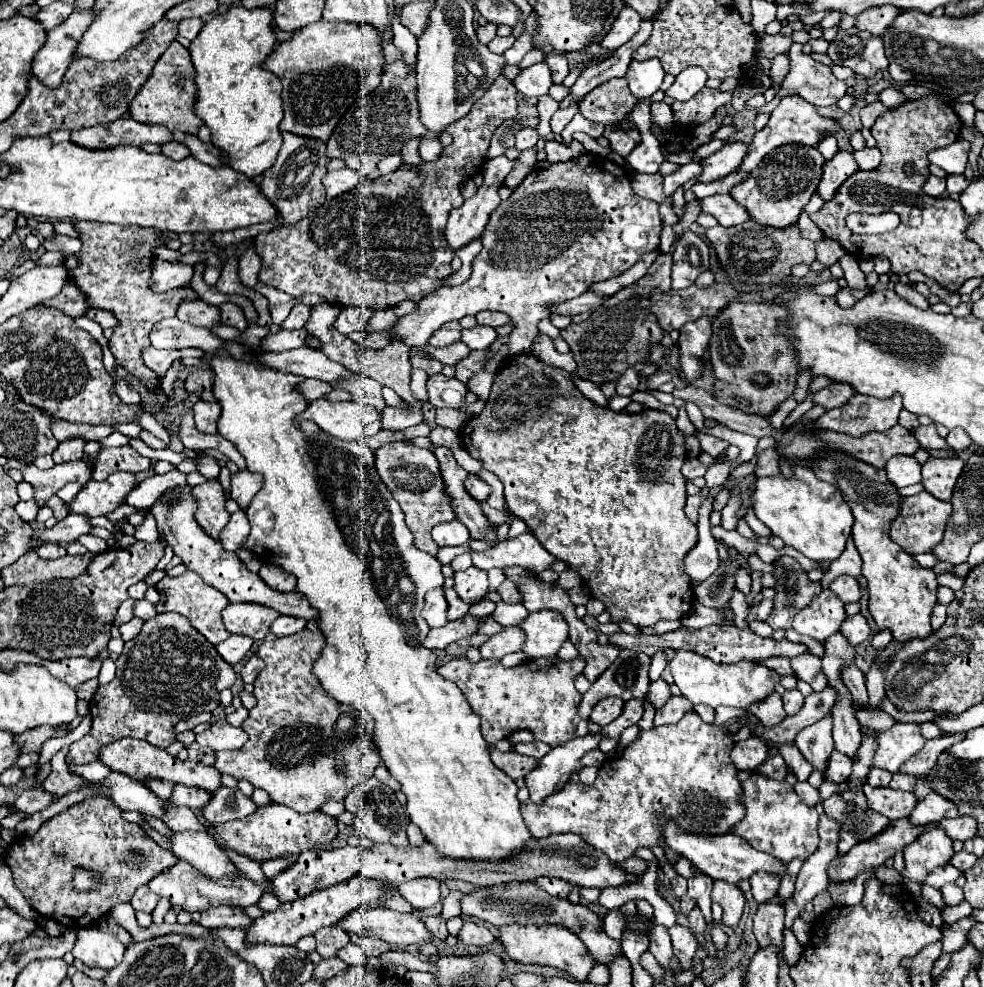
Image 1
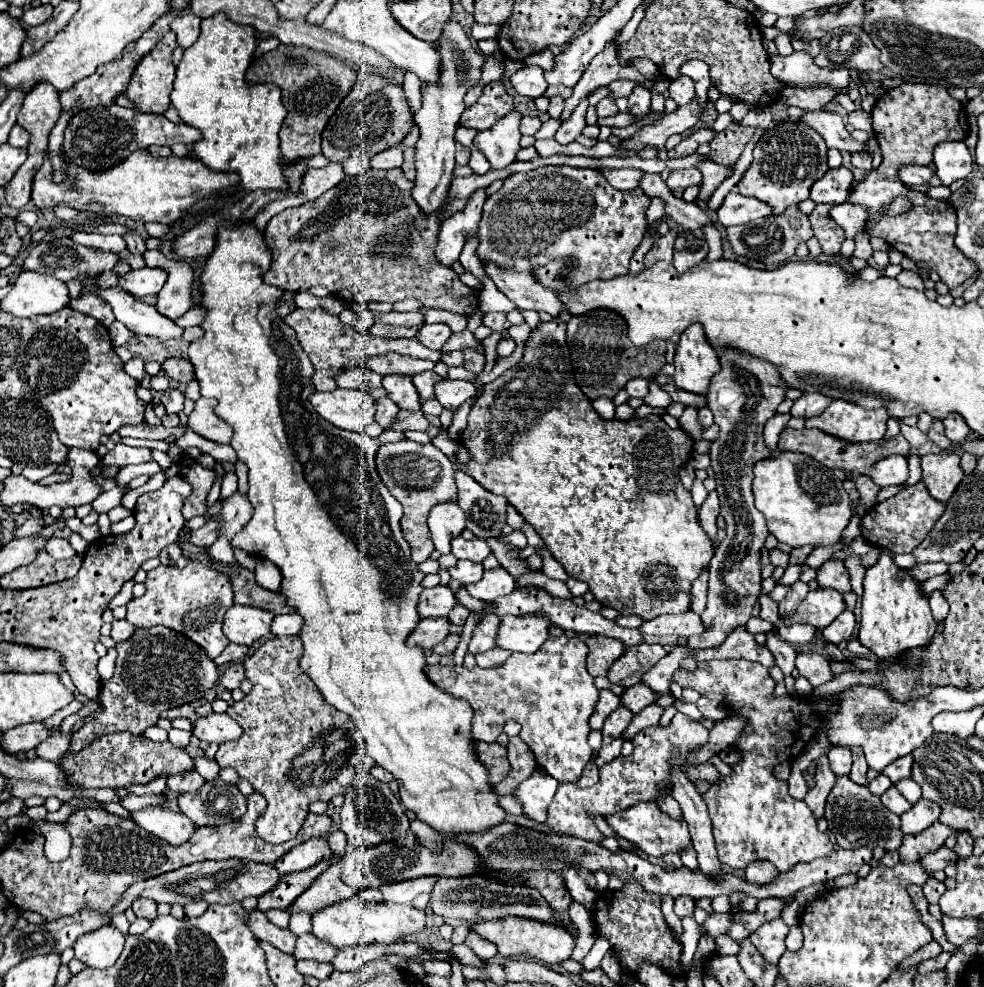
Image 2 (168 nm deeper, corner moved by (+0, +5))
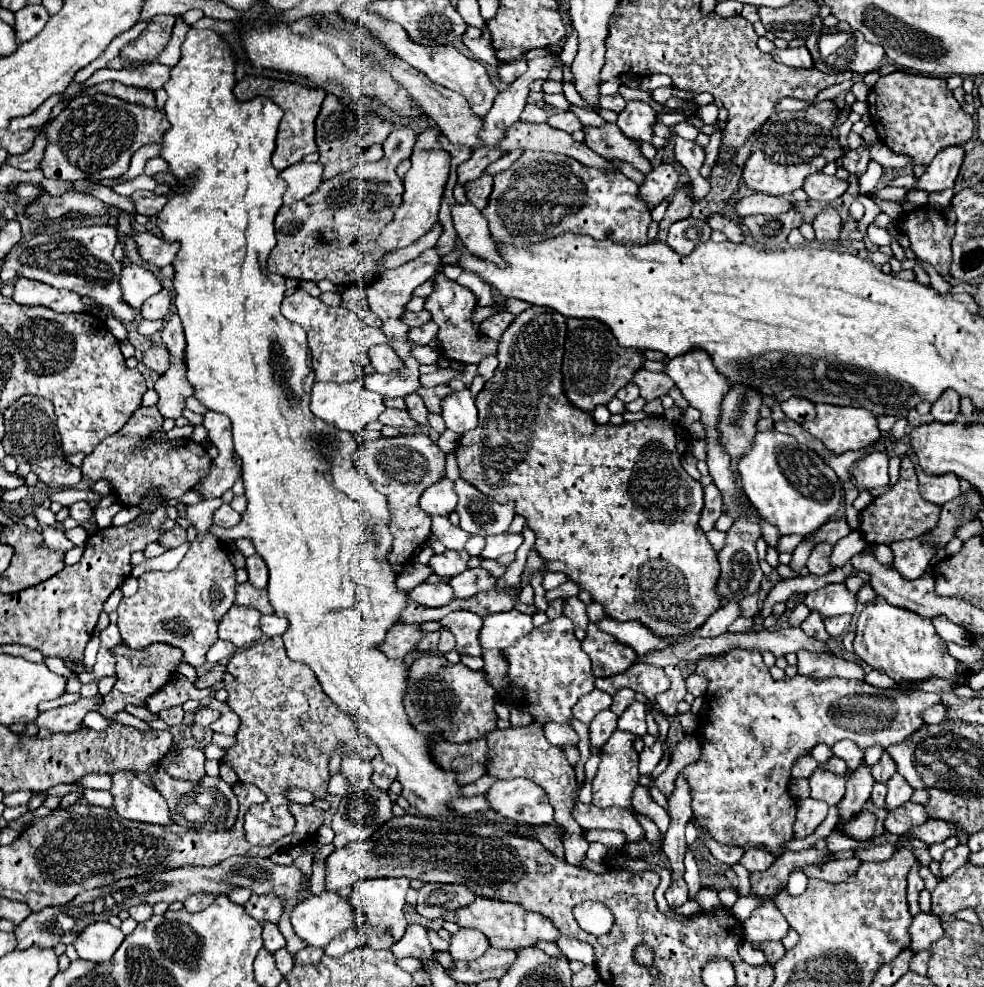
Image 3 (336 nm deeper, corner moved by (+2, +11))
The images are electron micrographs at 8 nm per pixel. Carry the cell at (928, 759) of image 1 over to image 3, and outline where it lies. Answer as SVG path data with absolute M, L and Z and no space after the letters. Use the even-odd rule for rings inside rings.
M884 752L882 758L880 758L880 762L876 766L872 766L872 776L874 776L874 780L886 782L894 774L896 774L896 762L890 758L888 752Z

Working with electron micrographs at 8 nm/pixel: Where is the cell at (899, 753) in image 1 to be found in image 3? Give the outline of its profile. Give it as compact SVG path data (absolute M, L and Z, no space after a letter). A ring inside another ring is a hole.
M730 650L722 656L702 656L696 662L696 674L708 678L708 690L704 696L706 712L698 720L698 728L702 732L698 734L702 756L698 762L684 768L692 786L694 818L708 828L712 838L720 844L738 846L742 850L762 848L772 856L780 856L786 842L794 840L796 802L788 798L788 784L790 768L798 756L808 754L820 742L836 744L844 738L850 738L858 748L862 748L862 752L872 746L882 746L886 750L888 746L904 742L922 728L922 712L940 702L940 696L932 692L882 690L862 680L811 678L800 674L794 678L774 680L756 650Z

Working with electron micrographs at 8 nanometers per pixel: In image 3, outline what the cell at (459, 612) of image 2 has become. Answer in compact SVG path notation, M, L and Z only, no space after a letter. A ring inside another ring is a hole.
M440 628L440 644L438 644L438 650L442 654L454 650L454 638L452 638L452 632L446 630L446 628Z

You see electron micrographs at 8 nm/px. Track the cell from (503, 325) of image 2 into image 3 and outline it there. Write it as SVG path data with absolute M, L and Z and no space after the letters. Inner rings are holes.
M498 312L498 314L492 314L490 318L482 320L480 322L480 332L494 338L494 340L500 340L500 336L504 334L504 330L512 324L516 316L510 314L510 312Z

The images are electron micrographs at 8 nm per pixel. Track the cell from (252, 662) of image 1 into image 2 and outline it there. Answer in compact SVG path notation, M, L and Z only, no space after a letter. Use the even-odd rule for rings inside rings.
M234 662L234 664L230 664L230 666L224 670L224 674L220 676L220 684L222 684L224 688L228 688L228 690L234 690L234 688L240 686L240 682L242 682L244 678L246 678L246 676L244 676L244 666L242 666L242 662Z

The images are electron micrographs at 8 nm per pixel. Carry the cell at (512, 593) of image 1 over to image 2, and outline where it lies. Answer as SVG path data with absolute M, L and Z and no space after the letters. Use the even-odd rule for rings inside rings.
M492 568L492 570L484 570L482 580L478 580L478 584L468 584L466 590L472 598L484 600L484 602L494 602L500 596L506 596L514 590L514 578L502 568Z

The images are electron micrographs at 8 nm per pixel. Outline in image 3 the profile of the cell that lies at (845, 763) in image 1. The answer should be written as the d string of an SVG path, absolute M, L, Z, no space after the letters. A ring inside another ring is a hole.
M840 740L832 746L832 754L842 758L850 770L854 770L862 760L864 760L864 754L862 750L852 742L852 740Z

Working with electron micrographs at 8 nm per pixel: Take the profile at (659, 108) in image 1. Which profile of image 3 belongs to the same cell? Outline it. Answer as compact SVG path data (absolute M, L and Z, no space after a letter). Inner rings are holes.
M572 106L572 112L576 112L576 116L580 118L580 122L584 122L584 126L592 126L592 128L600 128L606 126L608 122L594 110L582 110L578 106Z

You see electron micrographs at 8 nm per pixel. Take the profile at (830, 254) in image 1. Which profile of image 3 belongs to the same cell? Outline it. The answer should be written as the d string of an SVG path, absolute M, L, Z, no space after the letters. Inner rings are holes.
M824 208L822 212L816 214L812 226L814 226L818 242L832 242L840 236L842 218L834 208Z

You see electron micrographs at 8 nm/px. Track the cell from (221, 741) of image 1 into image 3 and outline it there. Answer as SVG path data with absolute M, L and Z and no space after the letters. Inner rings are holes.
M200 708L194 712L194 724L202 726L202 728L210 728L212 722L216 722L220 718L220 712L212 710L212 708Z

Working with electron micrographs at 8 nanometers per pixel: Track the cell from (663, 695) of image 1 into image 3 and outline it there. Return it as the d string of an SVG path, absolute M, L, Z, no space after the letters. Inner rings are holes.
M622 688L622 690L618 690L616 694L614 694L614 702L612 702L612 706L610 706L610 710L612 712L616 712L618 716L630 706L630 702L636 698L636 692L634 690L630 690L630 688Z

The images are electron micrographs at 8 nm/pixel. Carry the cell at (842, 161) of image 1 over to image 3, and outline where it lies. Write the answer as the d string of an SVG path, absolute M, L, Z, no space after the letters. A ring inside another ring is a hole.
M820 172L820 174L812 174L804 180L804 190L810 200L832 202L848 190L848 182L840 180L838 176L828 176L828 174Z

